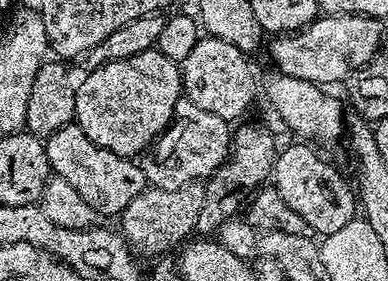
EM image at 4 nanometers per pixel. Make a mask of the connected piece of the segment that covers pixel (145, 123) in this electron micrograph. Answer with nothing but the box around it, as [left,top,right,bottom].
[75,47,183,159]

